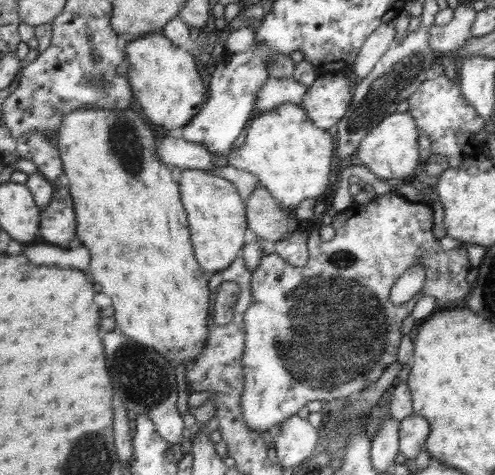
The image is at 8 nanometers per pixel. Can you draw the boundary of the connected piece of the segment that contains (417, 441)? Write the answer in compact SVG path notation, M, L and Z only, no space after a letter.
M411 414L399 422L399 452L405 459L416 459L424 451L430 425L427 419Z

